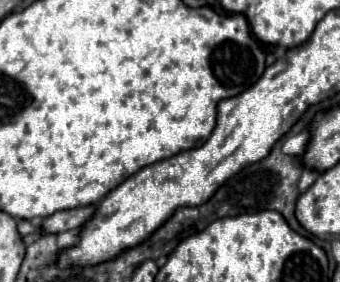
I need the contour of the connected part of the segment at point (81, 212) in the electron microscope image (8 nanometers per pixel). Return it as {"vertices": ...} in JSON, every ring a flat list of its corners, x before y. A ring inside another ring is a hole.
{"vertices":[[86,205,86,207,76,207,76,209,64,209,56,211,54,215,46,217,40,227,44,233,62,233,68,229,76,229,84,225,92,215,96,213,96,205]]}

